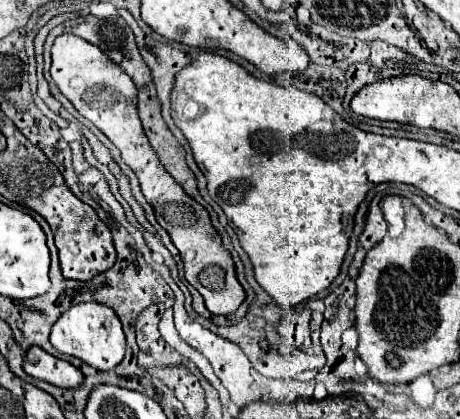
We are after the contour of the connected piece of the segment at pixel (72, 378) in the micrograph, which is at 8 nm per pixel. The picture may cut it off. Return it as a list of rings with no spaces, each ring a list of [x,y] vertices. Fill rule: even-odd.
[[[30,348],[24,360],[24,370],[26,374],[38,378],[38,380],[46,380],[58,388],[74,388],[74,386],[82,386],[84,384],[84,374],[74,368],[70,362],[60,360],[50,356],[48,352],[40,350],[40,348]]]

